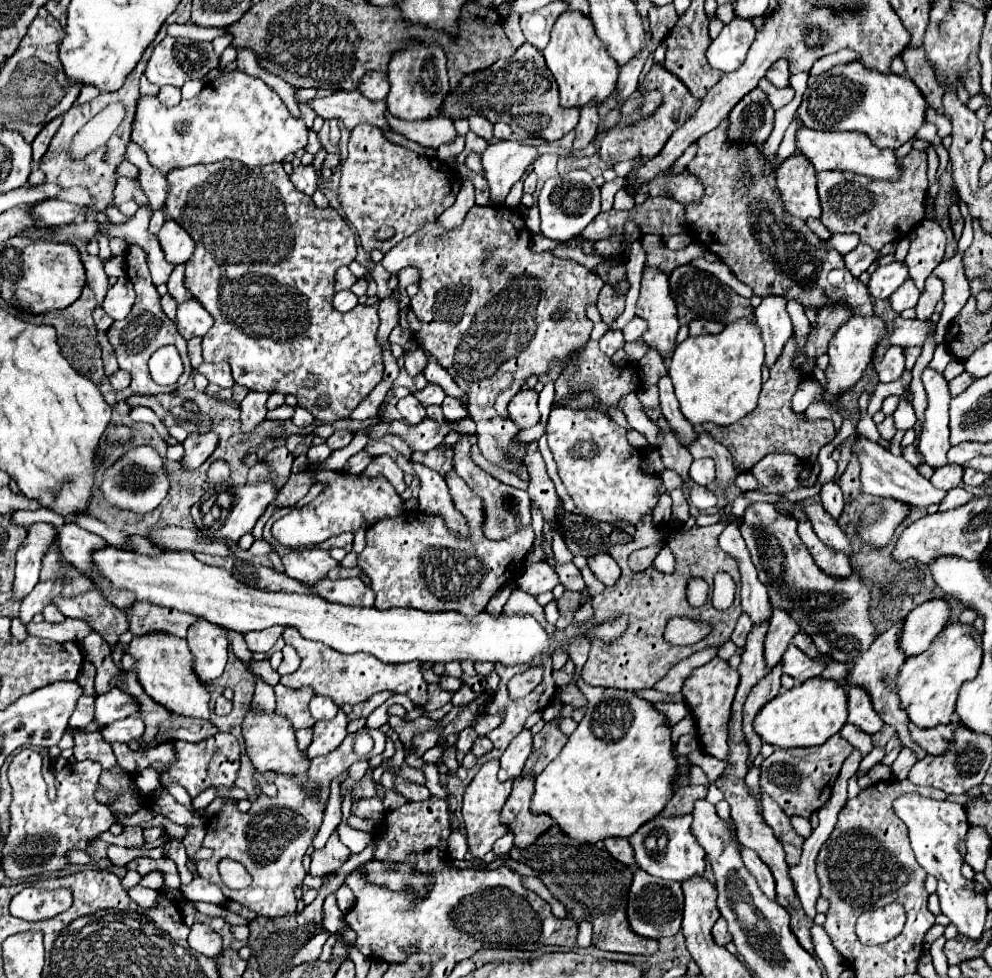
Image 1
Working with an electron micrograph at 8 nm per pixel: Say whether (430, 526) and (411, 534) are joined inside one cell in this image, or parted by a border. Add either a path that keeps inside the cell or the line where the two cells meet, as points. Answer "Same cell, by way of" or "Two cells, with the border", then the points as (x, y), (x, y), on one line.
Same cell, by way of (420, 531)

